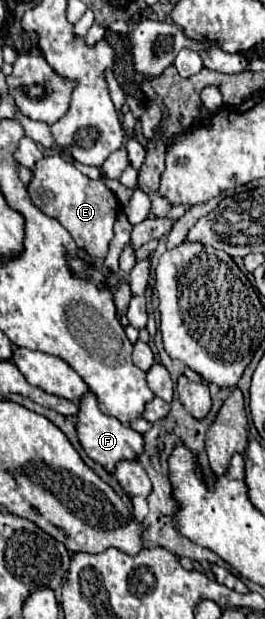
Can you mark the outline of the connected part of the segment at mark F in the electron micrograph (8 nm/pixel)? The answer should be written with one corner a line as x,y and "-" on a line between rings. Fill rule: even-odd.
87,393
81,399
79,415
77,415
77,435
79,435
79,441
81,441
83,449
85,449
85,453
93,461
97,461
107,473
113,473
115,471
115,465
119,461
125,461
125,459
127,461
135,461
143,453
143,435
137,433
135,429
131,429
129,425
123,425
115,417
105,415
99,409
97,397
93,393

